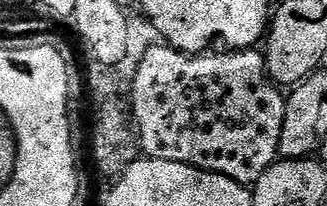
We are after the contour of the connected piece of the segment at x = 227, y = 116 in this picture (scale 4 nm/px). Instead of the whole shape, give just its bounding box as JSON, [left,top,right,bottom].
[129,45,287,185]

